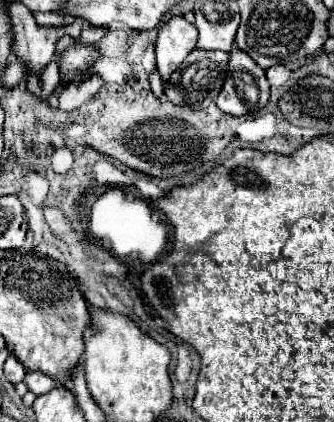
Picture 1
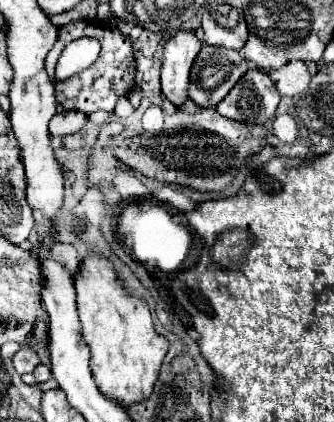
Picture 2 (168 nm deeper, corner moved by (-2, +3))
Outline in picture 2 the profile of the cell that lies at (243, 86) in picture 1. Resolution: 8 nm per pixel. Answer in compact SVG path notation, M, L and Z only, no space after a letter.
M253 68L217 104L217 112L237 122L265 124L275 116L277 104L279 92L275 84L265 72L257 72L257 68Z

